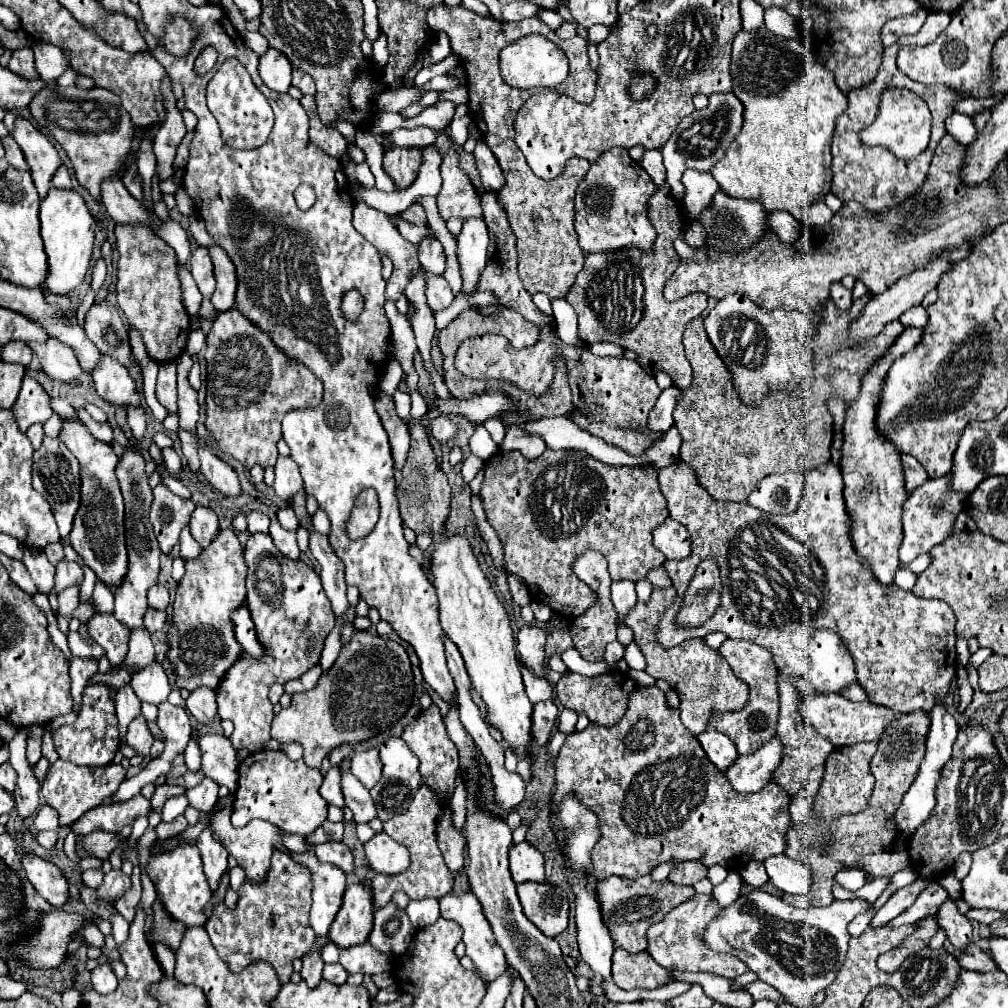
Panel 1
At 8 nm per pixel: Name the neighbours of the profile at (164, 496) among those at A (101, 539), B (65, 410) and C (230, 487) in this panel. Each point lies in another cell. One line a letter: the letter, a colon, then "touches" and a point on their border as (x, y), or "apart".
A: apart
B: apart
C: apart

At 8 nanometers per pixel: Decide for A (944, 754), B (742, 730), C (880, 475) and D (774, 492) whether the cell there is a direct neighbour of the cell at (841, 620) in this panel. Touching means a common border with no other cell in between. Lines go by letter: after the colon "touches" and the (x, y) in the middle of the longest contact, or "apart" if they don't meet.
A: touches (934, 705)
B: touches (755, 643)
C: touches (850, 538)
D: touches (780, 514)

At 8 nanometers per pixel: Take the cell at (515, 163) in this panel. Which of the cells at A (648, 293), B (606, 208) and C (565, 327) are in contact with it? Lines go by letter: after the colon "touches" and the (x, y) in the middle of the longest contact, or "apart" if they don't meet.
A: touches (576, 275)
B: touches (574, 212)
C: touches (557, 296)

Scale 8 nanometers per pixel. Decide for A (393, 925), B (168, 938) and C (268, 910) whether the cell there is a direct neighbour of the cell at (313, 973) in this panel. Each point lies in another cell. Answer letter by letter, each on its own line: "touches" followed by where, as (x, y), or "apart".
A: apart
B: apart
C: touches (310, 948)

